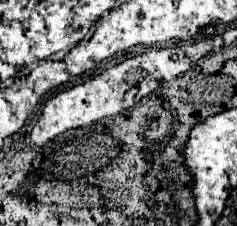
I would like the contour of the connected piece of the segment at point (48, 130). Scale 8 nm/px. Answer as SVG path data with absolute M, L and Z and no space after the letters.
M159 48L159 50L151 50L138 56L129 57L125 62L117 64L115 68L103 72L101 76L95 76L79 86L73 86L71 90L65 90L57 96L53 96L51 100L45 102L45 108L37 120L37 124L31 130L31 142L35 146L43 146L47 142L51 142L55 136L63 134L65 130L73 130L73 128L81 128L81 126L89 126L105 116L113 116L123 112L125 108L133 106L137 100L147 96L153 91L151 84L141 84L139 80L145 79L148 75L153 84L163 84L165 81L171 81L180 74L185 73L191 67L188 58L181 60L172 60L170 51L167 48Z

